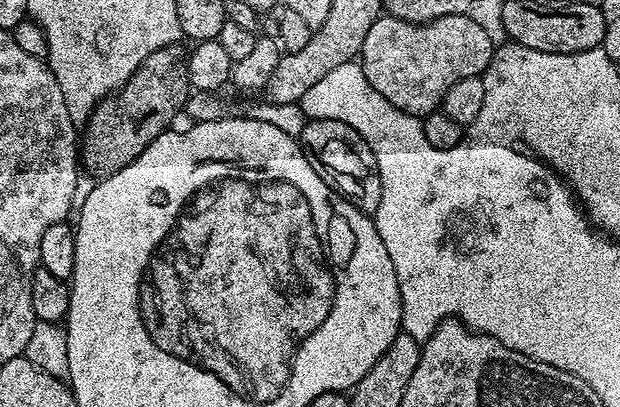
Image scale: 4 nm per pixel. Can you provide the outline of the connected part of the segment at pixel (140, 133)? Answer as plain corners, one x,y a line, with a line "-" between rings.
170,44
145,58
135,73
119,88
106,96
95,107
87,123
81,128
81,164
84,169
96,172
96,177
112,176
117,170
129,166
154,142
161,133
168,131
175,120
175,115
183,108
187,95
192,95
193,89
187,77
187,52
179,44

